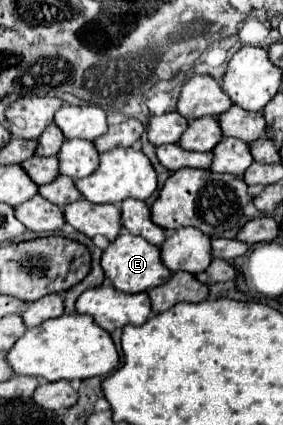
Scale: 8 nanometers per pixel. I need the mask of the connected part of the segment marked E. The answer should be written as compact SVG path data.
M120 232L120 236L104 248L100 266L104 270L104 276L112 282L112 286L124 294L144 292L170 278L168 268L160 262L160 250L156 246L152 246L150 242L146 242L144 238L134 236L130 232Z

